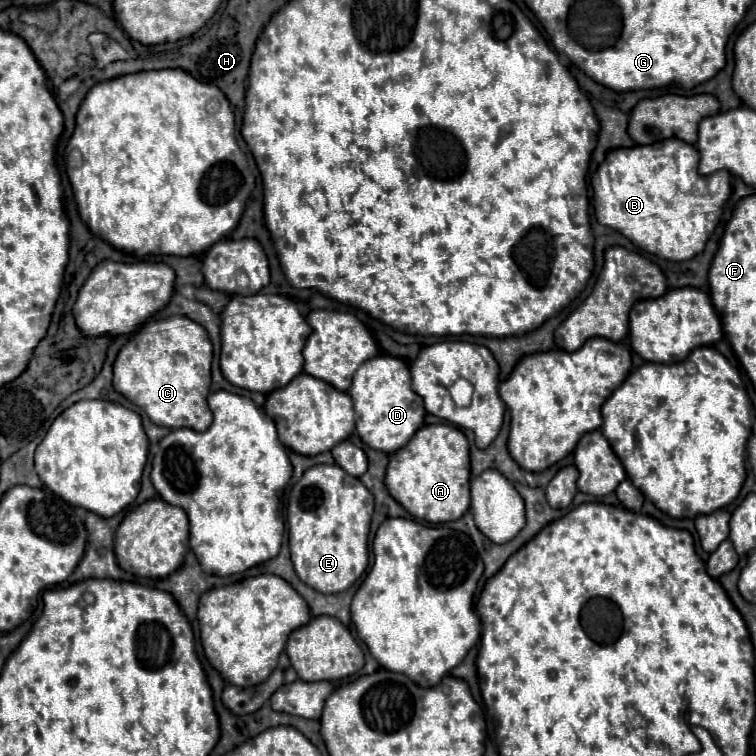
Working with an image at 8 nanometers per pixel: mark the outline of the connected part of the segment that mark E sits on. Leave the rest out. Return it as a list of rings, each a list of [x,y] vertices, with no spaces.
[[[319,464],[305,470],[303,478],[289,492],[287,524],[289,524],[289,548],[297,576],[311,588],[323,594],[337,594],[353,586],[369,566],[369,528],[373,516],[373,494],[361,484],[359,478],[349,476],[339,466]]]

